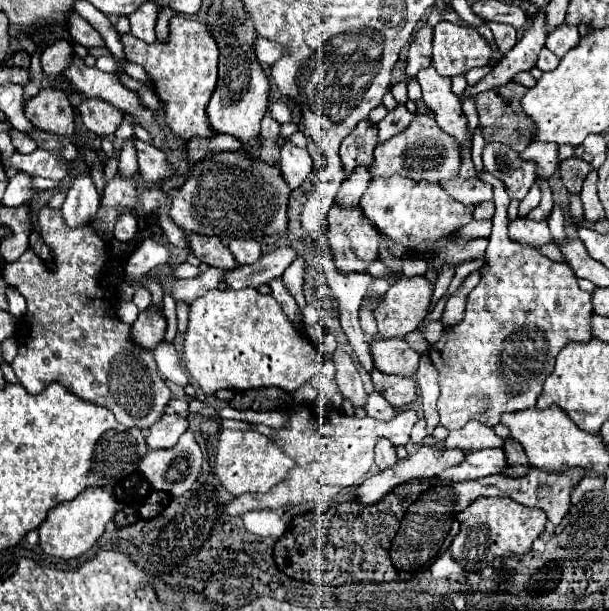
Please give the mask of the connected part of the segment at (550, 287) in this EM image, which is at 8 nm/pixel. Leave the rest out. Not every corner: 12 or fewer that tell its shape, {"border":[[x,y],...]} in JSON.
{"border":[[493,175],[483,277],[429,347],[441,425],[535,407],[593,337],[569,265],[509,241]]}

